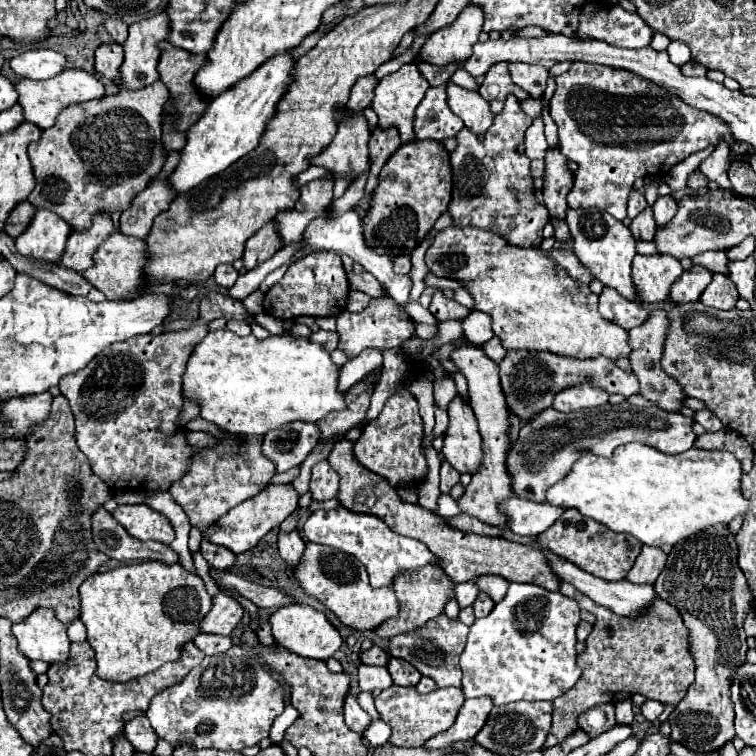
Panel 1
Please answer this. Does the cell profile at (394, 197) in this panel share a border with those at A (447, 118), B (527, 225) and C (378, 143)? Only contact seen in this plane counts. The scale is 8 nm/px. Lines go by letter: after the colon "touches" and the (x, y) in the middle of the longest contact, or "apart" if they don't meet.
A: touches (429, 139)
B: touches (451, 179)
C: touches (378, 176)

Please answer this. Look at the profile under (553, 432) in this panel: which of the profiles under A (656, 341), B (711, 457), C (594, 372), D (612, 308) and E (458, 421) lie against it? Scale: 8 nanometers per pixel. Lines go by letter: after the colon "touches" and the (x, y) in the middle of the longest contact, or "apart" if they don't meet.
A: touches (663, 409)
B: touches (612, 455)
C: touches (537, 414)
D: apart
E: apart

